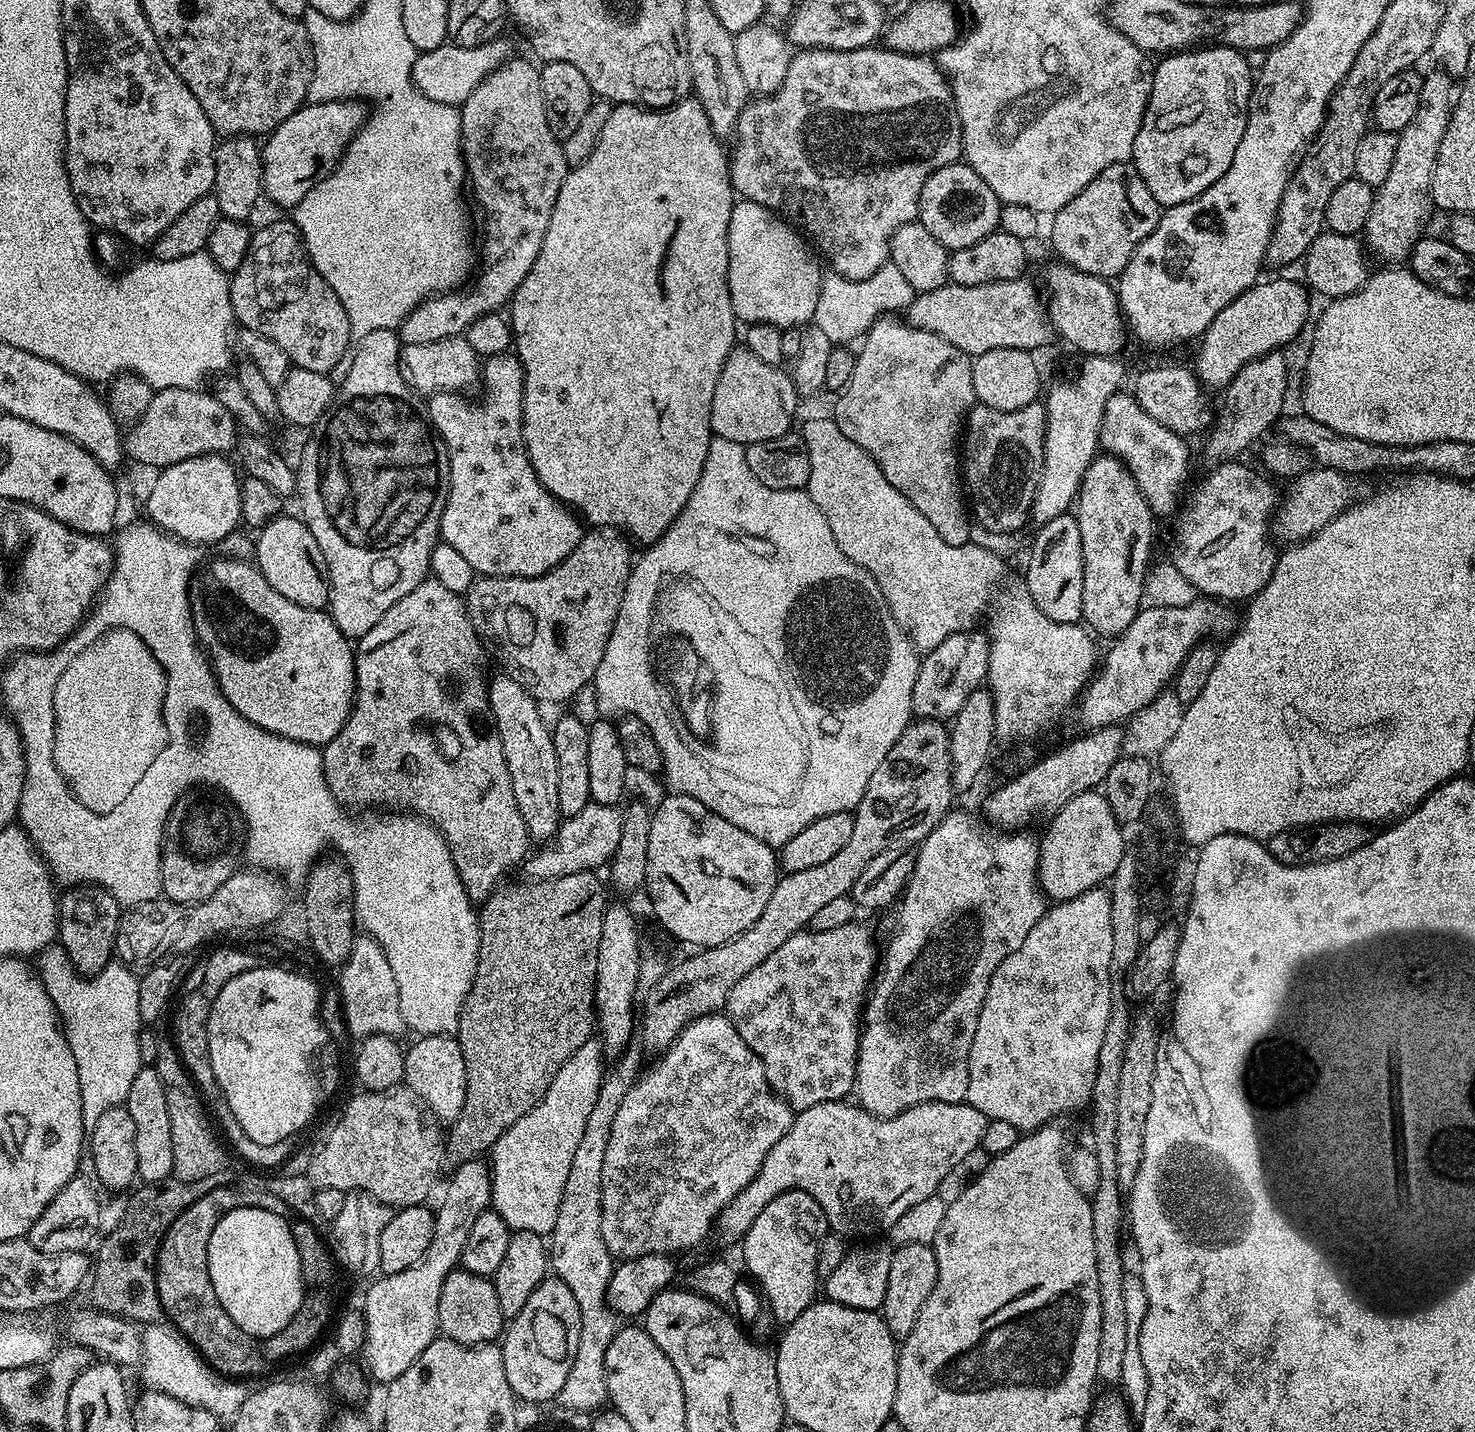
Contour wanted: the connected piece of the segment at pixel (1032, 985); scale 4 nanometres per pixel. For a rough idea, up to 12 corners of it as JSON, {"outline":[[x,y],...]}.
{"outline":[[1104,886],[994,970],[966,1102],[1027,1134],[1091,1101]]}

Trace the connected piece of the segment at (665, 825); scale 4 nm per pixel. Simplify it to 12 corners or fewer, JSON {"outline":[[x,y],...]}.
{"outline":[[702,802],[655,805],[646,893],[703,950],[750,930],[778,856]]}

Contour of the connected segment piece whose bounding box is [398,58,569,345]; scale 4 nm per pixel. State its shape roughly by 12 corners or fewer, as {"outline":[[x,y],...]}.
{"outline":[[497,65],[459,105],[478,271],[401,345],[463,336],[530,274],[569,166],[540,68]]}

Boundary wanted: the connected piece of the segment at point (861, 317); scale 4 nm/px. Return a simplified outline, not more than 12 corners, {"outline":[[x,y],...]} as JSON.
{"outline":[[890,260],[866,279],[821,277],[812,322],[833,344],[867,335],[915,295]]}

